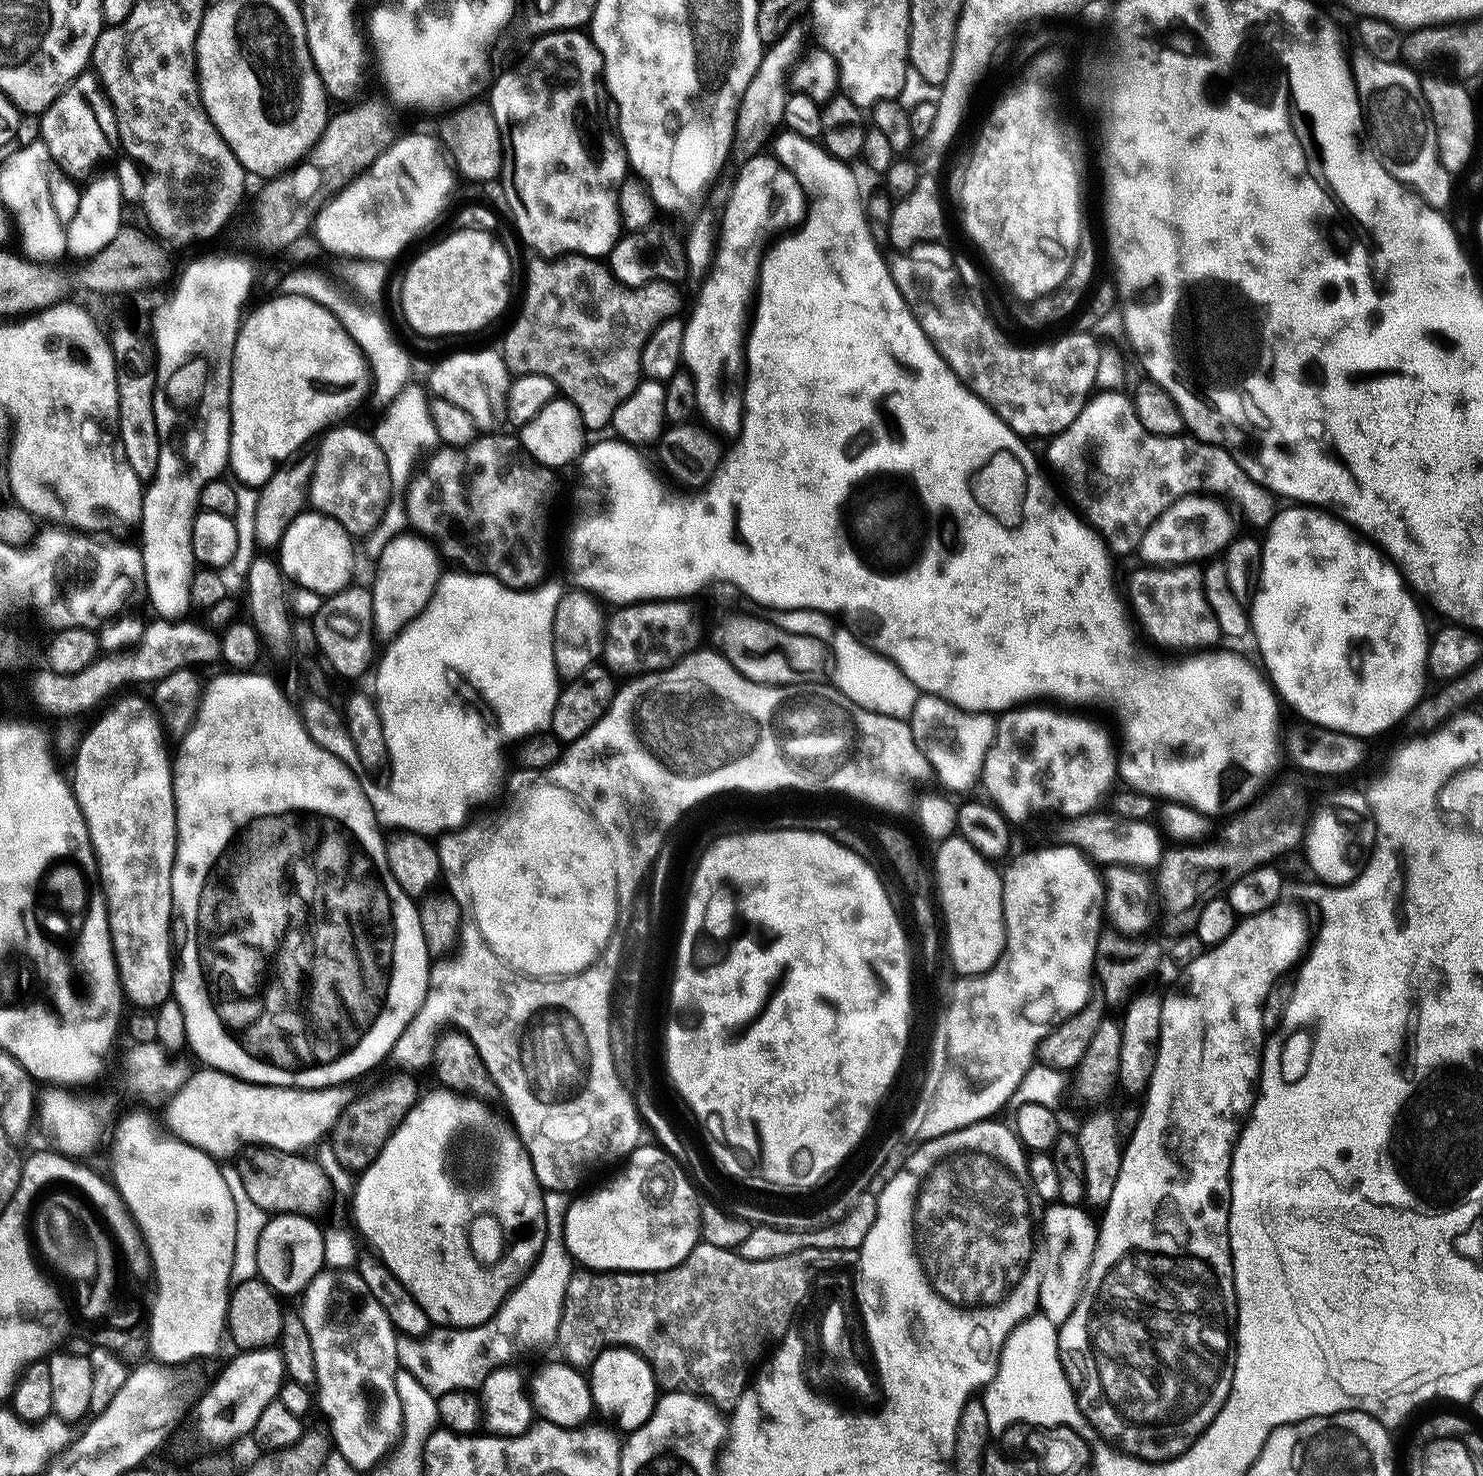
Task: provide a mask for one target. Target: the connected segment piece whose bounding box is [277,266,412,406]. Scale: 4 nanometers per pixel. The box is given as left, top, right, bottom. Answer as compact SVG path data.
M298 266L294 271L284 275L277 291L284 296L308 297L330 310L347 330L352 340L368 361L370 375L373 379L372 398L385 406L407 385L410 376L410 358L407 352L396 342L388 326L389 323L372 310L368 310L355 299L346 298L322 273L312 269L312 266Z

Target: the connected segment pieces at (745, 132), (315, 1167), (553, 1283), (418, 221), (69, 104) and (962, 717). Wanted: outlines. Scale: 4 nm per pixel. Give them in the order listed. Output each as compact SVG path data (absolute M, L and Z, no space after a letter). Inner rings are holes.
M792 27L781 40L777 40L765 51L758 70L754 70L754 78L750 78L750 86L746 86L746 94L742 94L736 111L730 155L733 161L736 159L736 162L743 162L761 155L773 139L774 133L783 125L786 98L790 94L789 72L802 54L800 43L803 40L804 36L799 32L799 27Z
M248 1146L239 1153L235 1165L238 1174L242 1174L242 1182L246 1186L246 1191L250 1193L250 1199L258 1206L262 1206L264 1212L269 1214L289 1212L299 1214L299 1216L320 1218L332 1200L334 1185L331 1178L322 1170L322 1166L315 1159L307 1160L306 1157L307 1155L299 1152L283 1152L277 1148Z
M549 1192L544 1196L544 1209L547 1212L548 1237L544 1240L543 1250L535 1261L531 1271L513 1288L511 1294L504 1300L502 1307L496 1311L487 1322L470 1328L450 1328L436 1326L429 1329L422 1336L397 1337L396 1349L400 1368L406 1370L426 1388L430 1393L439 1398L450 1390L474 1390L480 1387L486 1377L496 1368L505 1367L512 1362L512 1358L520 1351L528 1348L538 1348L556 1341L557 1328L561 1320L561 1308L564 1305L566 1286L574 1271L574 1261L566 1245L564 1220L571 1204L571 1197L565 1192Z
M412 132L409 136L397 135L389 148L370 167L353 178L317 213L314 223L316 241L323 249L325 247L340 256L389 262L447 210L452 200L452 191L456 188L456 180L458 172L444 144L437 137L435 140L424 132Z
M85 70L74 83L68 85L68 89L44 111L39 120L39 139L48 147L53 162L65 177L91 177L103 160L113 159L112 144L114 148L120 139L116 115L99 79L91 71Z
M917 695L910 717L914 742L922 750L933 773L949 788L947 791L968 792L981 783L986 754L994 742L995 715L987 712L967 712L937 696Z

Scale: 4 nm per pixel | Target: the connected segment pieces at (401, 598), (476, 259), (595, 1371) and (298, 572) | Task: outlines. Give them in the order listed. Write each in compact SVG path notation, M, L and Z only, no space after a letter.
M403 534L386 545L385 550L374 562L374 576L370 580L372 626L381 641L391 642L411 620L418 618L418 614L428 605L442 575L440 564L442 565L442 562L435 547L419 535Z
M480 228L456 230L453 236L432 244L408 269L403 269L401 308L405 314L405 325L412 327L420 336L460 336L463 332L476 332L496 320L508 308L512 296L512 260L508 252L496 241L491 232Z
M608 1348L600 1353L598 1359L590 1366L590 1387L595 1411L601 1412L605 1416L605 1418L603 1417L605 1421L613 1420L613 1422L608 1422L611 1422L624 1434L631 1434L634 1429L640 1428L648 1422L658 1399L658 1385L652 1367L648 1365L648 1361L639 1352L634 1352L631 1348Z
M305 510L290 522L278 549L281 573L301 584L308 592L317 592L320 598L333 596L353 583L358 565L358 552L352 549L353 537L334 518L315 510Z

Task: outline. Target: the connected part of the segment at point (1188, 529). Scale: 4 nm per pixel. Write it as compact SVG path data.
M1207 494L1178 498L1152 523L1150 530L1142 534L1138 556L1148 566L1171 566L1219 557L1225 546L1238 535L1237 517L1234 512L1232 517L1231 511L1233 509L1223 499Z

